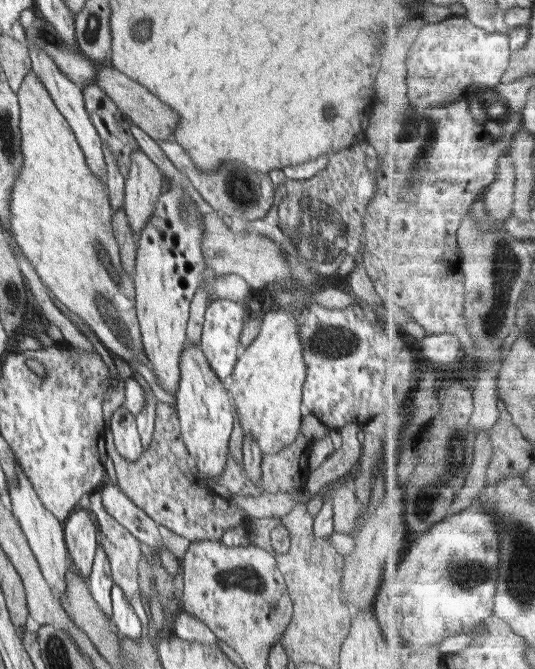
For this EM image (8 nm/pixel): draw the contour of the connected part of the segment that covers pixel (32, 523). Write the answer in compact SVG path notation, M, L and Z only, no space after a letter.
M16 458L16 477L18 477L18 484L16 486L9 484L11 512L14 514L22 532L24 532L34 558L40 564L40 570L42 570L46 582L48 582L57 598L62 601L64 594L66 594L66 572L68 572L68 566L70 565L63 527L52 512L44 508L44 504L40 502L36 490L32 488L32 482L24 476L24 472L20 468L18 458Z

